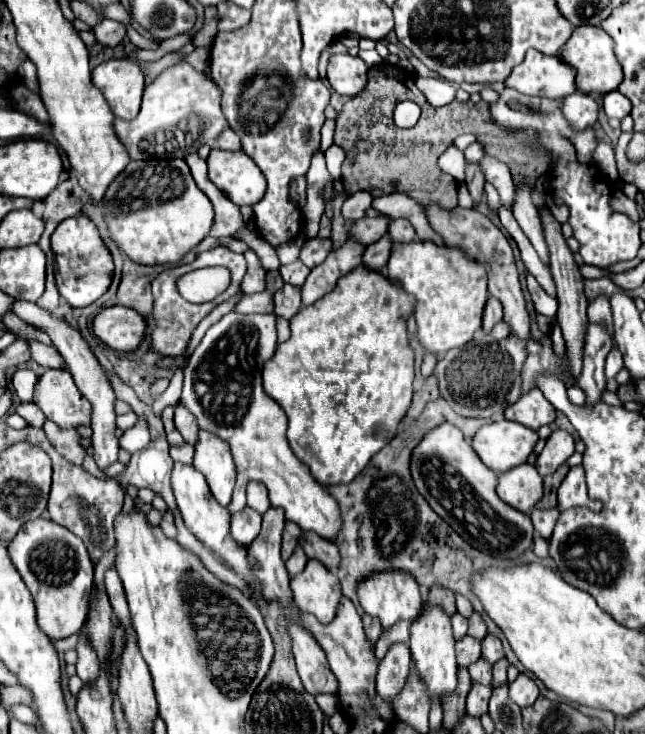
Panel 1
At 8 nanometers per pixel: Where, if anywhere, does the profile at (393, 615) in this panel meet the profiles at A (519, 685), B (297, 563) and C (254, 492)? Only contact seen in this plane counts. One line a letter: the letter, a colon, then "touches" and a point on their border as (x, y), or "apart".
A: apart
B: apart
C: apart

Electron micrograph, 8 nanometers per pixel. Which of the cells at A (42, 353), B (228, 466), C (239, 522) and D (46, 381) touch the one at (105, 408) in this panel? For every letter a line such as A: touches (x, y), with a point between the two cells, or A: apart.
A: touches (60, 355)
B: apart
C: apart
D: touches (81, 392)

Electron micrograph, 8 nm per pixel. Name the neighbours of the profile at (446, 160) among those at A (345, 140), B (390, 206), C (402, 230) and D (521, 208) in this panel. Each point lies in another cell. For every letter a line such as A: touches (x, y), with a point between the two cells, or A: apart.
A: touches (442, 170)
B: apart
C: apart
D: apart

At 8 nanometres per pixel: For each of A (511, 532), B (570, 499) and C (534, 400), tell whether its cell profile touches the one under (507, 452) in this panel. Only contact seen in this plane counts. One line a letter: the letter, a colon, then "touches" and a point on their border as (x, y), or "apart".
A: touches (480, 458)
B: apart
C: touches (520, 423)

